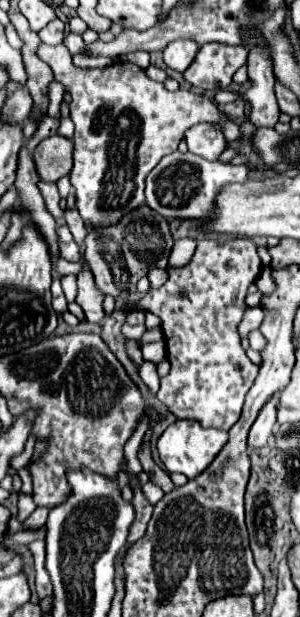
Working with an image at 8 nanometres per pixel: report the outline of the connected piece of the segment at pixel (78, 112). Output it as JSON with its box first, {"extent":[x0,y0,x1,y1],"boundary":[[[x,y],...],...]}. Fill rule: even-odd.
{"extent":[37,44,243,226],"boundary":[[[39,44],[37,56],[53,68],[55,80],[63,84],[71,96],[69,108],[75,124],[75,150],[69,178],[75,186],[77,210],[85,226],[115,224],[123,214],[143,204],[147,174],[165,154],[177,150],[185,130],[193,124],[215,122],[221,124],[229,142],[243,138],[239,126],[207,96],[193,94],[185,88],[169,92],[131,62],[115,62],[105,68],[79,68],[63,44]]]}

